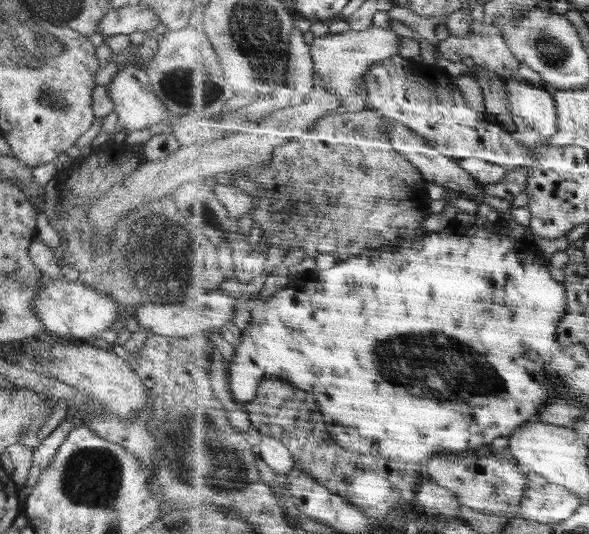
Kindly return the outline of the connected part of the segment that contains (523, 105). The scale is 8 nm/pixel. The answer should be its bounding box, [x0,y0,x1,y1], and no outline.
[507,78,559,139]

